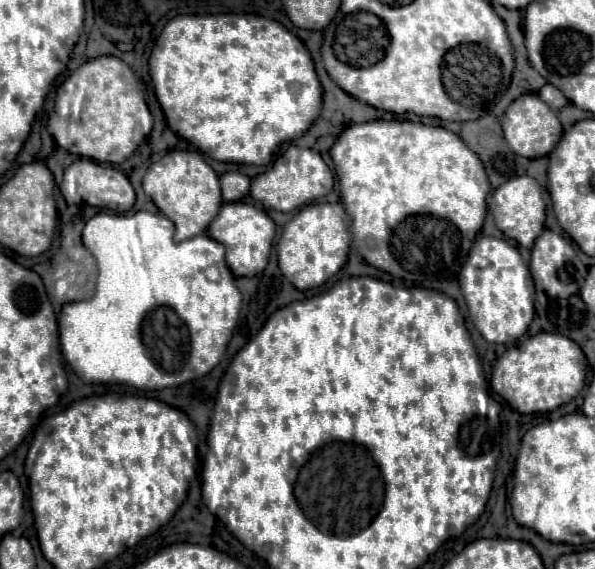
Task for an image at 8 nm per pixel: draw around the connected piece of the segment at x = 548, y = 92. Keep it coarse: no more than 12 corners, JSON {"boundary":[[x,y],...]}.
{"boundary":[[552,84],[538,92],[554,112],[568,104],[556,86]]}

